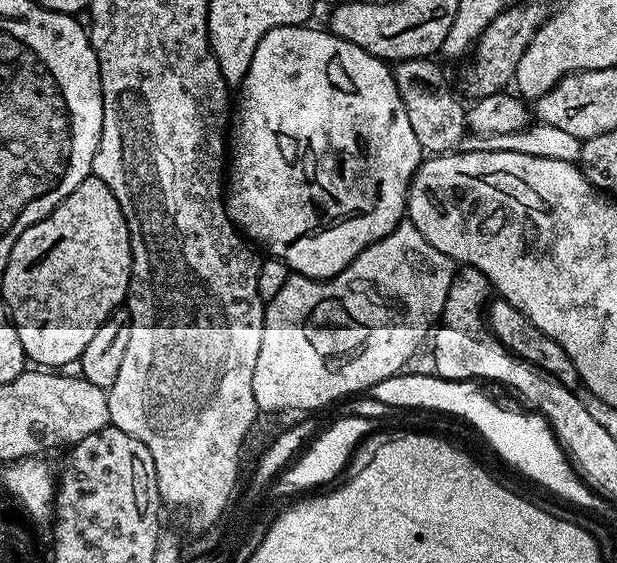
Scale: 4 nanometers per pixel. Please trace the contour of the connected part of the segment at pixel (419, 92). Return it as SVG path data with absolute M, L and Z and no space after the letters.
M432 57L412 58L406 62L398 62L392 67L393 79L399 88L399 96L403 100L403 108L407 108L407 120L411 120L411 129L415 132L415 140L419 140L422 151L426 155L436 156L456 151L467 133L467 106L453 95L451 87L445 83L445 74L433 63Z

